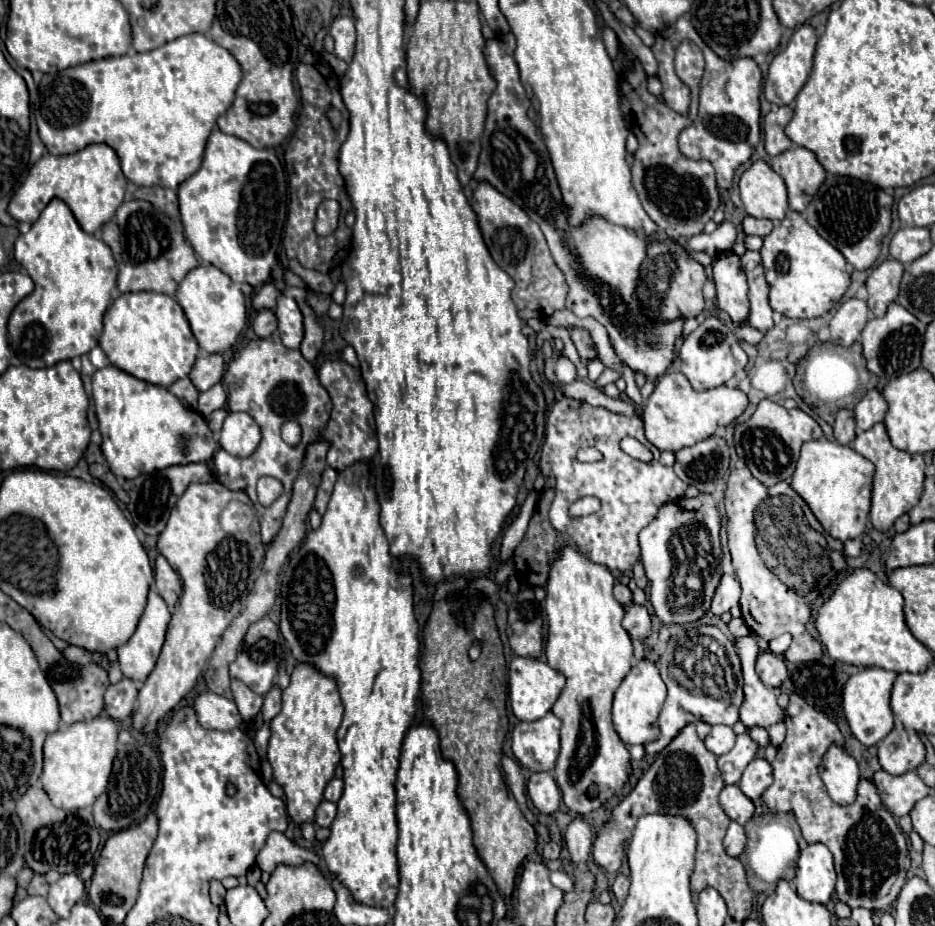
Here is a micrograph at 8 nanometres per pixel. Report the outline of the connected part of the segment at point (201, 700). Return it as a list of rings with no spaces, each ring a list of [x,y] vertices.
[[[202,691],[194,699],[194,711],[204,729],[228,731],[228,729],[240,727],[240,723],[242,723],[236,703],[222,695],[216,695],[212,691]]]

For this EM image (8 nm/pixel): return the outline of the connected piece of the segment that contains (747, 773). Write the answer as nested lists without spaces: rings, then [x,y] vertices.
[[[754,759],[742,773],[738,787],[744,791],[746,797],[758,801],[762,793],[772,785],[772,765],[766,759]]]

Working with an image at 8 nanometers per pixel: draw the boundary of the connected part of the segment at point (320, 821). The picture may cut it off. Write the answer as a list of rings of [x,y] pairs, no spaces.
[[[322,801],[316,809],[316,821],[314,823],[318,827],[330,827],[334,817],[336,817],[336,805],[330,803],[330,801]]]

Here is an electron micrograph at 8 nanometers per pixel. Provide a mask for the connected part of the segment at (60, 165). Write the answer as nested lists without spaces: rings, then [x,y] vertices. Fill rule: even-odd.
[[[104,143],[100,145],[88,145],[86,149],[74,153],[74,155],[48,155],[42,157],[28,173],[26,181],[18,187],[18,191],[12,195],[8,213],[16,221],[28,221],[34,223],[40,215],[40,211],[48,205],[52,197],[62,199],[74,213],[76,221],[86,233],[96,233],[104,223],[108,223],[116,209],[124,201],[124,187],[126,177],[120,169],[120,159],[116,151]]]

